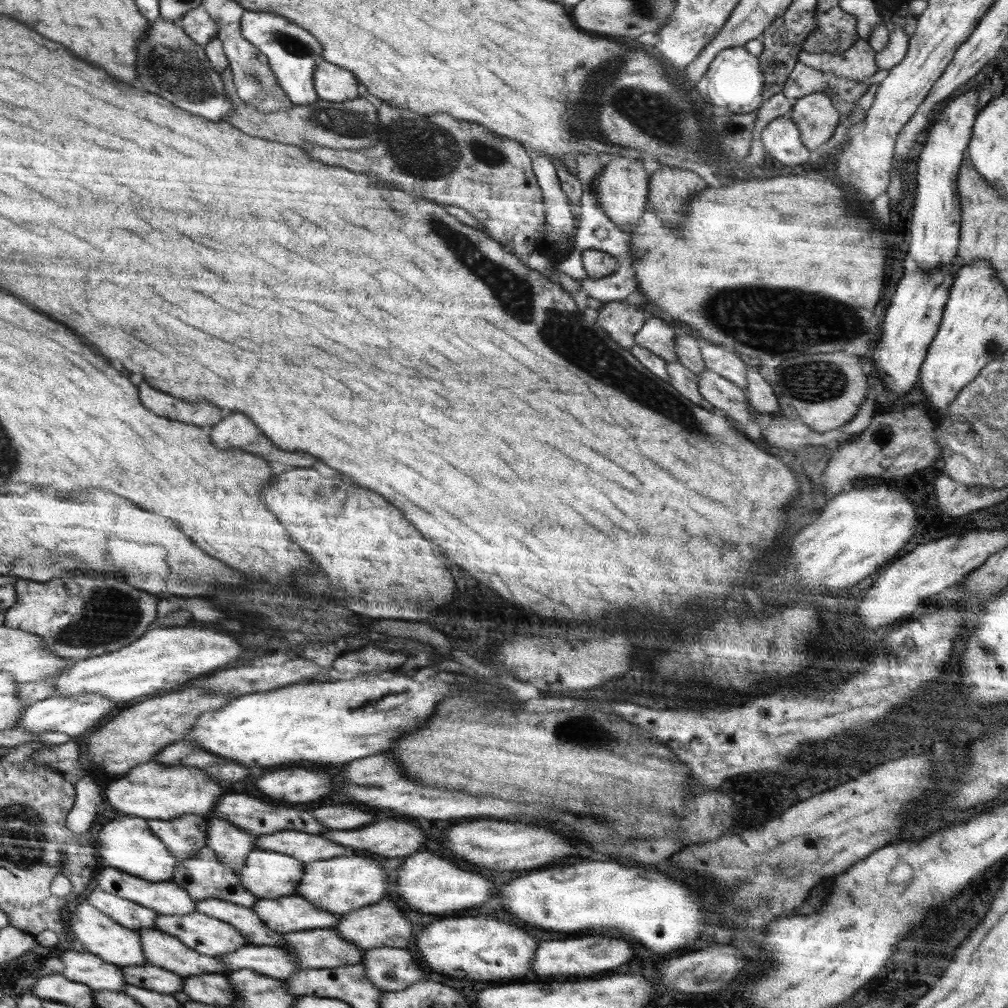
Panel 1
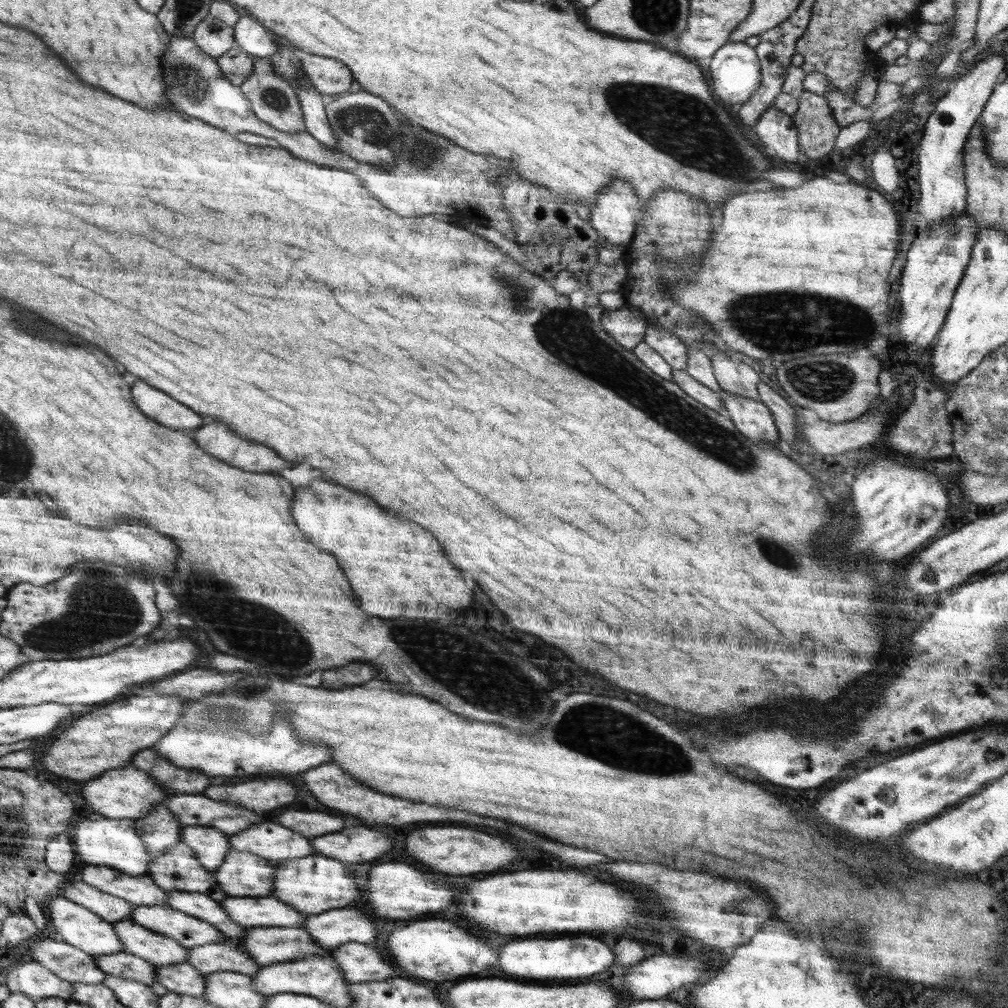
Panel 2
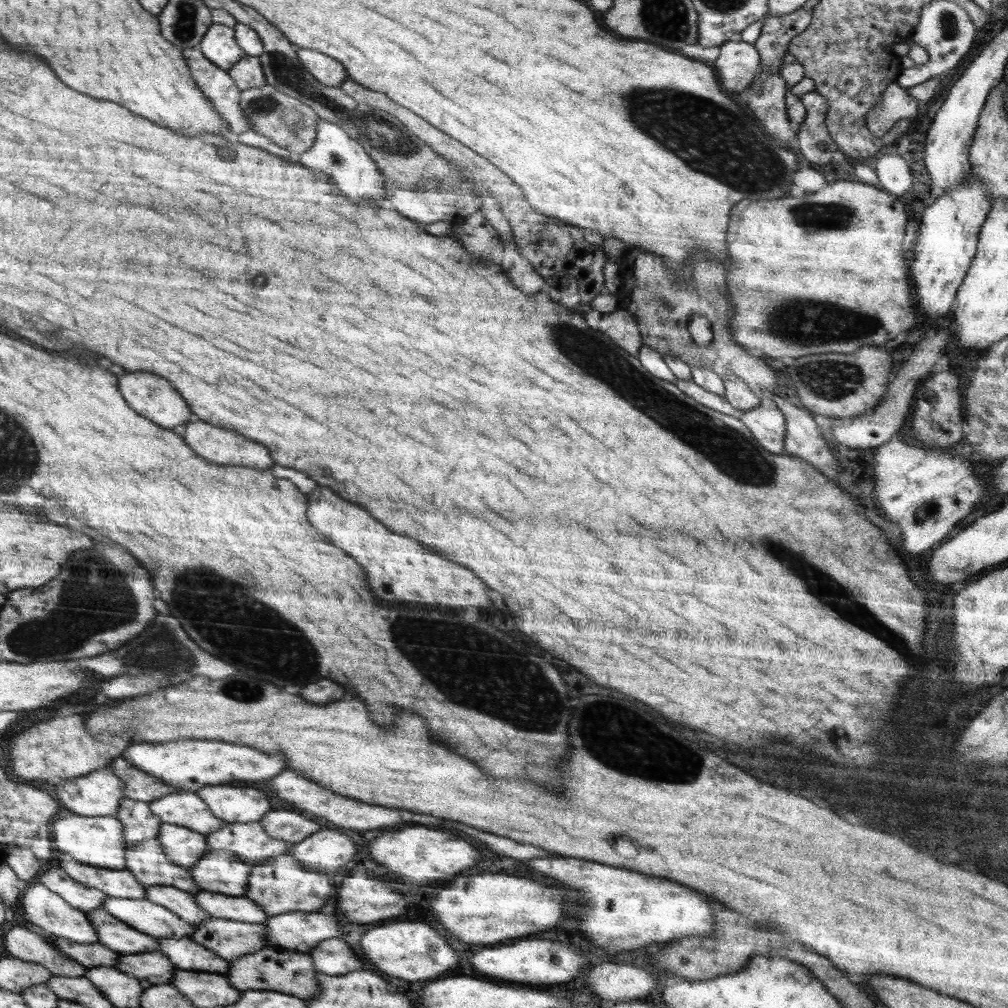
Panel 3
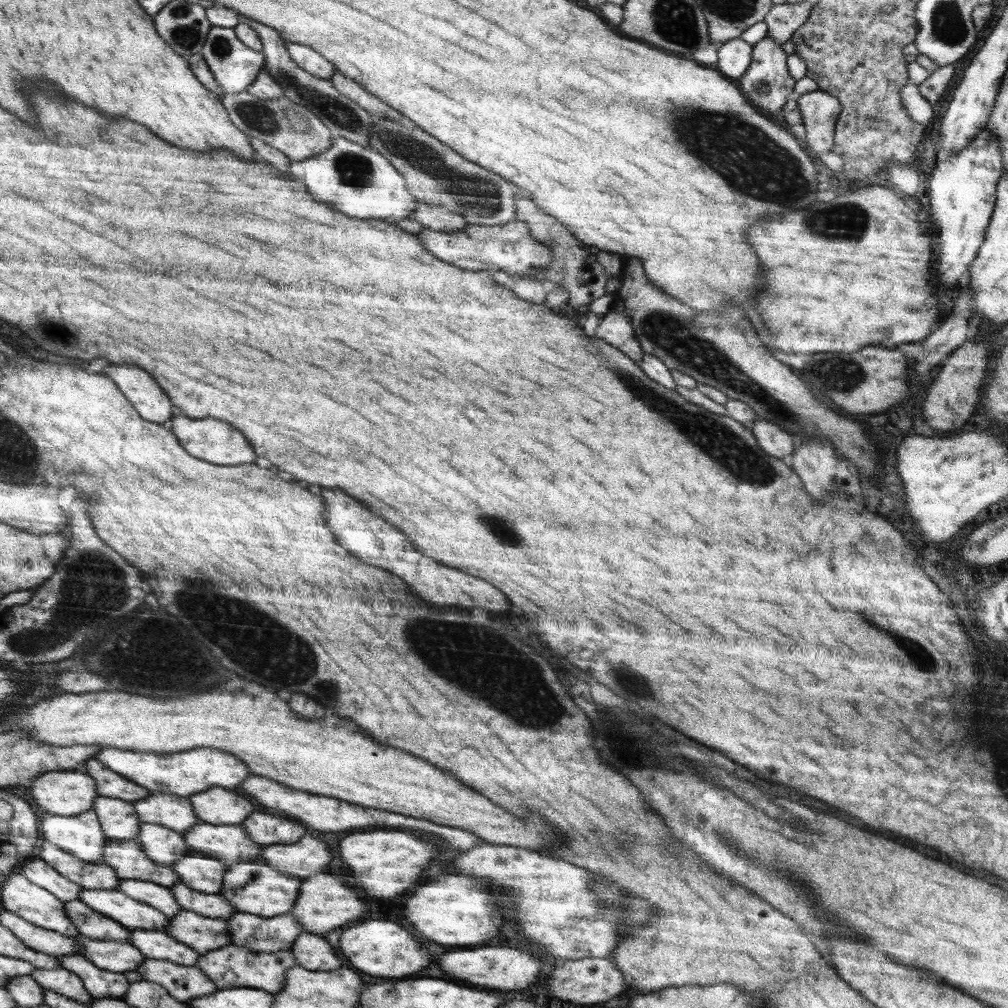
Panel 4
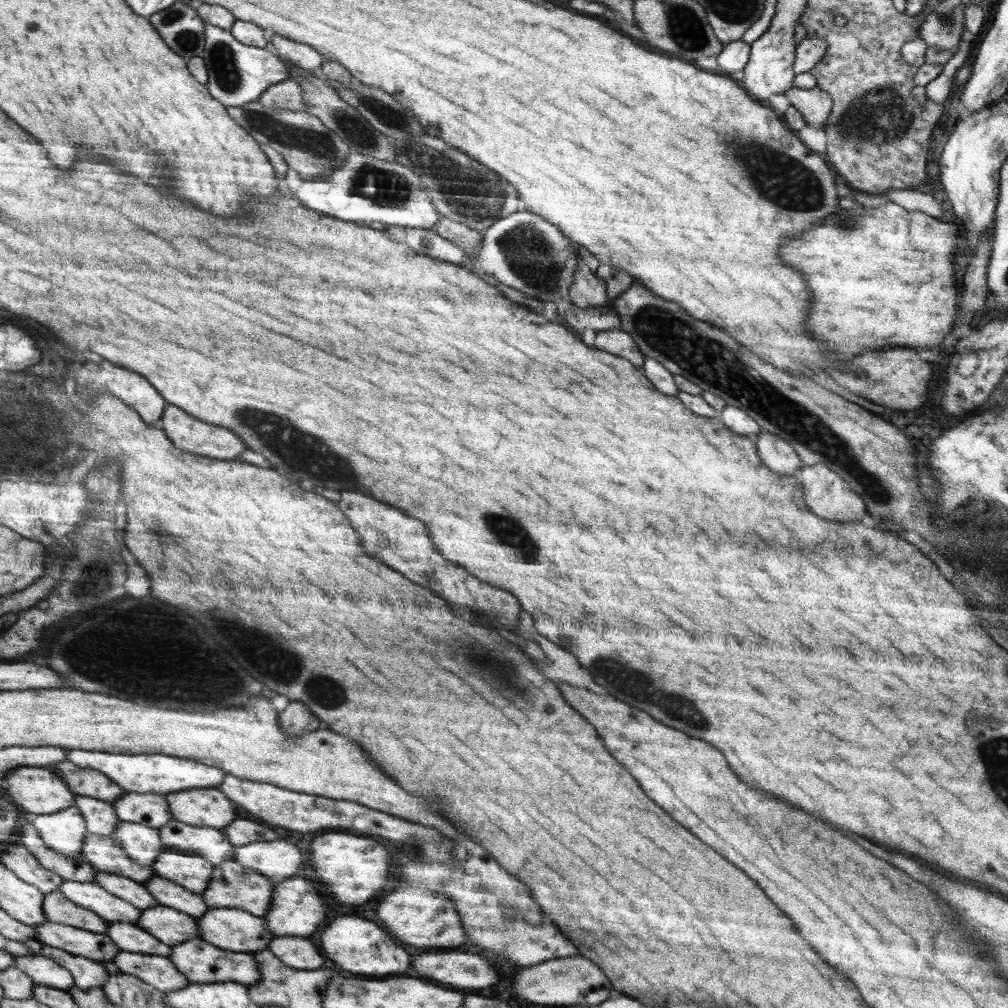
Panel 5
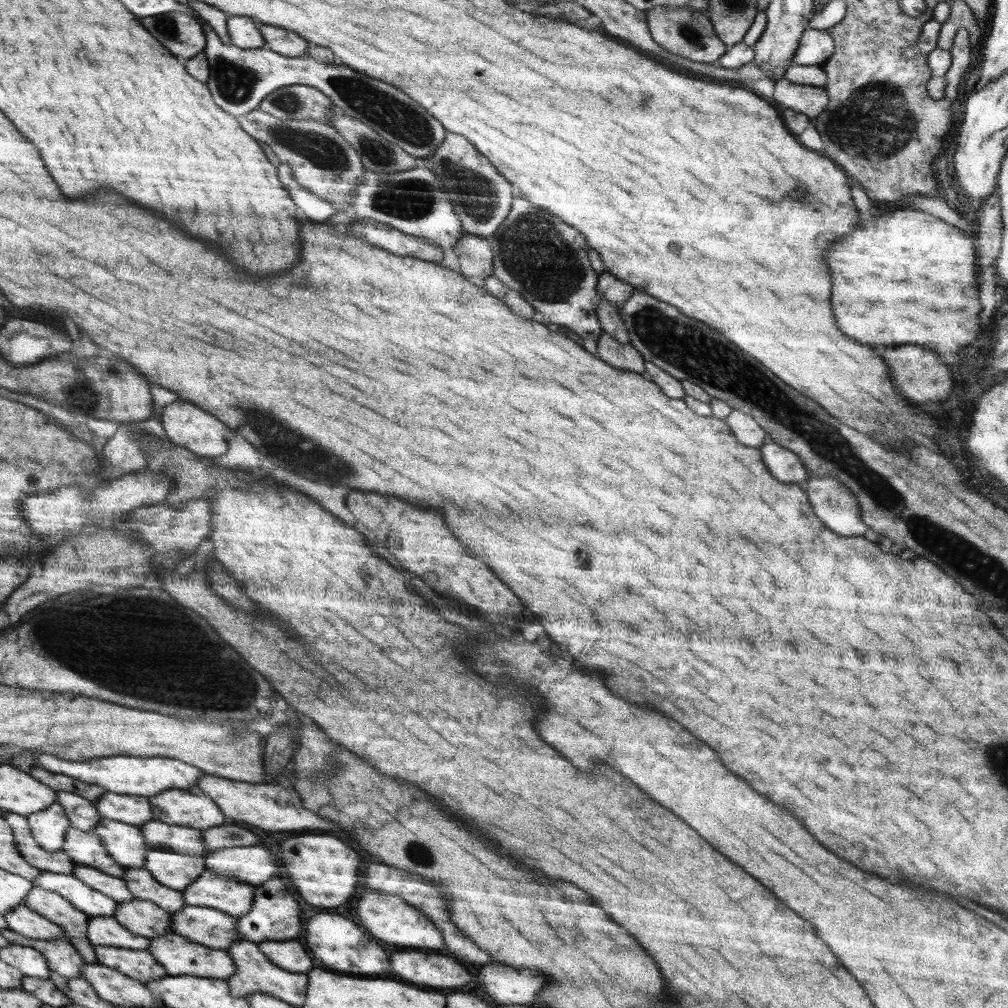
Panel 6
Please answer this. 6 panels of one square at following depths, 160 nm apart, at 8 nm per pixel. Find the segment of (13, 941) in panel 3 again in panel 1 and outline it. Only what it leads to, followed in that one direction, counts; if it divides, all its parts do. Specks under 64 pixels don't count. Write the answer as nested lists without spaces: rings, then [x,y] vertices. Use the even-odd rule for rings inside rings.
[[[67,949],[60,956],[64,964],[61,975],[68,980],[86,984],[93,990],[123,992],[126,984],[120,966],[104,962],[96,954]]]

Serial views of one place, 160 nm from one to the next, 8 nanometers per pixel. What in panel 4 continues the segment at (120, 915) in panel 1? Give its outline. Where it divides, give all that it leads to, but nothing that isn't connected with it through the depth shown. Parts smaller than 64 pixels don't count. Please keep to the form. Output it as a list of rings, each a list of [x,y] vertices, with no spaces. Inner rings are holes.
[[[40,858],[29,859],[18,872],[32,884],[49,890],[62,902],[80,900],[80,891],[83,887],[62,876],[53,866],[46,864]]]

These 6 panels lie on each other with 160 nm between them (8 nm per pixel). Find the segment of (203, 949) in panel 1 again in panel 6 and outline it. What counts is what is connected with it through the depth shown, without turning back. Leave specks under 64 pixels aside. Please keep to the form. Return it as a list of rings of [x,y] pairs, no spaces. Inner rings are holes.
[[[42,871],[39,877],[33,880],[36,887],[60,894],[76,909],[87,913],[91,917],[112,917],[118,909],[119,902],[104,895],[103,892],[90,888],[73,874]]]

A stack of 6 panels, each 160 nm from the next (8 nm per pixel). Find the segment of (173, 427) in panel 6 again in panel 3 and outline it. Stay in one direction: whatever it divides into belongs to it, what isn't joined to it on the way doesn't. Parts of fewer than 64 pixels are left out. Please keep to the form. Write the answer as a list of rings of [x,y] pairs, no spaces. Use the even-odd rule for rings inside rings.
[[[203,420],[186,423],[184,427],[184,440],[201,457],[220,465],[240,465],[243,467],[268,469],[275,464],[266,446],[256,444],[240,433],[220,428],[218,425],[207,423]]]

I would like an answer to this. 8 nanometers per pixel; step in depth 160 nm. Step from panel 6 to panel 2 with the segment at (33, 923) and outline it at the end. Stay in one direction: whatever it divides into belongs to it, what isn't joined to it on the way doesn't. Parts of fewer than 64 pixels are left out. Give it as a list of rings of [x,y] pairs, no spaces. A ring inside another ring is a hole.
[[[186,961],[173,965],[155,965],[155,981],[168,991],[200,997],[205,987],[205,978]]]

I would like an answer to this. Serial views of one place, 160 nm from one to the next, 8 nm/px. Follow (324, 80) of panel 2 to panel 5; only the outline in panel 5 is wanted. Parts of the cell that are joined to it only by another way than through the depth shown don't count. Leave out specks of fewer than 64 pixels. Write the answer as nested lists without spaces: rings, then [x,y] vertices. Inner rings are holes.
[[[269,34],[269,44],[274,48],[274,54],[305,71],[319,74],[319,68],[325,61],[325,57],[312,48],[312,45],[302,44],[279,34]]]

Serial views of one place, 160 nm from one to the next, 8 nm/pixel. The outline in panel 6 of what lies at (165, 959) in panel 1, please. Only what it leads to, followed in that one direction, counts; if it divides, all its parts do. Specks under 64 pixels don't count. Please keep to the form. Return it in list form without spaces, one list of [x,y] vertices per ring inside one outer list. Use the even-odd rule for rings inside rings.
[[[36,886],[28,892],[26,906],[62,928],[65,938],[76,947],[86,963],[98,963],[95,947],[87,939],[87,924],[90,922],[90,915],[76,909],[60,894]]]

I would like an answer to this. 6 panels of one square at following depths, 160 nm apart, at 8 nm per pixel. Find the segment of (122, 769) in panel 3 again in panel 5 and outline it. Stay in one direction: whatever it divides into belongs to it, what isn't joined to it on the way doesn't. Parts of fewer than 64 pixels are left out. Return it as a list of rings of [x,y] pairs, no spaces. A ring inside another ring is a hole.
[[[64,761],[48,766],[60,780],[68,784],[68,789],[79,796],[95,797],[97,800],[114,802],[127,792],[110,780],[108,776],[94,768],[80,768]]]

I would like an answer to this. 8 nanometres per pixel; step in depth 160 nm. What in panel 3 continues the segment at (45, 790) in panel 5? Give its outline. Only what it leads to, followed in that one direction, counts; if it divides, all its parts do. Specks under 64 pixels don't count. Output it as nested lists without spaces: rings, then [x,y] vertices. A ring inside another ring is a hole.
[[[108,769],[94,771],[90,775],[80,776],[80,778],[62,778],[56,784],[56,796],[60,798],[60,805],[67,808],[74,814],[80,816],[114,816],[119,810],[120,800],[124,797],[124,781],[120,781],[120,777],[110,772]]]

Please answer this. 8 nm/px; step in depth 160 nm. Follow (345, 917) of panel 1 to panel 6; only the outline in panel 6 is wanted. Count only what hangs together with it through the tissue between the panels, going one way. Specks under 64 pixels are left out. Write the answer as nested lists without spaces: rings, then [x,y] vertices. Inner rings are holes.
[[[186,906],[182,911],[171,913],[171,930],[214,949],[227,950],[232,944],[242,941],[238,933],[238,917],[216,908]]]

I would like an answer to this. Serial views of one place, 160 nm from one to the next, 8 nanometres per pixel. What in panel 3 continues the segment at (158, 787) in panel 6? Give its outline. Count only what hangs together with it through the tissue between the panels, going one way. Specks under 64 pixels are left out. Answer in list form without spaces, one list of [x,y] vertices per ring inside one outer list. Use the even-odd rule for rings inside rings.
[[[182,738],[162,744],[134,742],[121,757],[126,759],[130,765],[136,766],[148,775],[158,778],[180,791],[194,793],[200,788],[226,784],[226,782],[232,784],[232,782],[264,781],[288,770],[288,761],[286,761],[283,752],[268,754],[245,744],[234,744],[220,740]]]

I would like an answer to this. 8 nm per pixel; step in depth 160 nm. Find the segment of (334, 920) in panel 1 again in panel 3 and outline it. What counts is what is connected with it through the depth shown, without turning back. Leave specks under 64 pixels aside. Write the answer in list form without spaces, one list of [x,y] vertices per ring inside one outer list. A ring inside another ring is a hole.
[[[201,890],[194,893],[194,899],[200,909],[216,918],[261,924],[271,917],[247,896],[229,896],[224,893]]]

